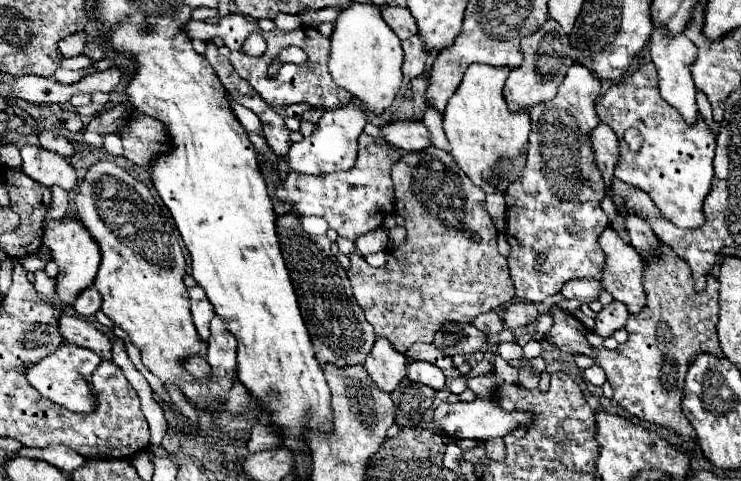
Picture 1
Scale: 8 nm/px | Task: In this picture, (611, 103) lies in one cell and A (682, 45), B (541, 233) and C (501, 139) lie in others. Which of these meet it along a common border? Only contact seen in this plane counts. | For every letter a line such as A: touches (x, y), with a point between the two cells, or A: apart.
A: touches (667, 101)
B: touches (596, 111)
C: apart

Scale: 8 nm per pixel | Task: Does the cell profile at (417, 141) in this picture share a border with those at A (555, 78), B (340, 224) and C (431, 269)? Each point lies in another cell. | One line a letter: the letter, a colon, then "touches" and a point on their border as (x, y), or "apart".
A: apart
B: touches (391, 144)
C: touches (417, 151)

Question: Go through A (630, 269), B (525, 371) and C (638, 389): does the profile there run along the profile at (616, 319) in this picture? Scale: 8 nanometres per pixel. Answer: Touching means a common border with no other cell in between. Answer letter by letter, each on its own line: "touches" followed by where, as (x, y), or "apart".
A: touches (623, 304)
B: apart
C: touches (597, 334)

